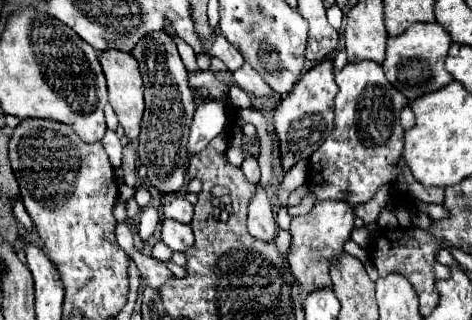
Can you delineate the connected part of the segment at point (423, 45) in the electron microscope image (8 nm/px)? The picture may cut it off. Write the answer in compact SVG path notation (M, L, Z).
M417 22L405 30L405 34L387 38L387 56L383 62L387 80L407 98L415 100L423 94L435 92L447 86L453 76L445 70L445 54L449 52L449 34L437 26L437 22Z

